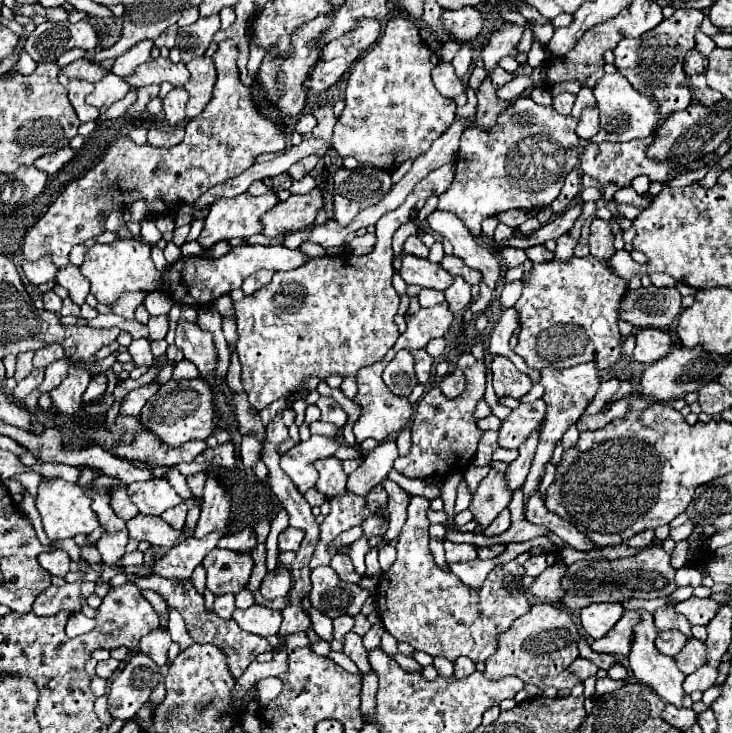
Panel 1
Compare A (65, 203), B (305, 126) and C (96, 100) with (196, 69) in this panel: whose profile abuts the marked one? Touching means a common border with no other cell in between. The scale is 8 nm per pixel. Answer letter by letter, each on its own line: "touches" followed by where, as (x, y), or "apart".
A: touches (212, 89)
B: apart
C: apart

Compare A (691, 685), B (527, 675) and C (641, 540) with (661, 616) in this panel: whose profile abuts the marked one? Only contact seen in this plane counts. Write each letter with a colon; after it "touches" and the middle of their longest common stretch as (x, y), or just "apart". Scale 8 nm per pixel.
A: apart
B: apart
C: apart

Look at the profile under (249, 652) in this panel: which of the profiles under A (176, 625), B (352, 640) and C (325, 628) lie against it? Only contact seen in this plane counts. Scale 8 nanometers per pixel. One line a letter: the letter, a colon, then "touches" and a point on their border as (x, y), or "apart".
A: touches (184, 623)
B: apart
C: apart

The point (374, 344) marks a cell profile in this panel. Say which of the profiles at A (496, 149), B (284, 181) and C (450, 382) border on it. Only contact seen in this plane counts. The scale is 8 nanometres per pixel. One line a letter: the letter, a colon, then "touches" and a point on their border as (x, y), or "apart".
A: touches (451, 180)
B: apart
C: apart

